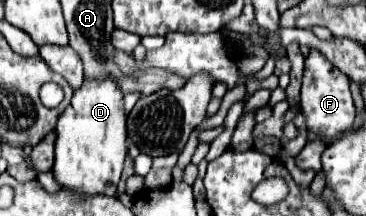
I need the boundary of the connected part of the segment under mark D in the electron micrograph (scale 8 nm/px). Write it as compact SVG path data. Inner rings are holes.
M84 80L78 90L74 90L72 102L64 114L58 116L56 126L56 162L54 176L64 186L78 194L104 194L116 196L116 186L128 154L128 134L126 134L126 112L124 112L124 92L116 80Z

